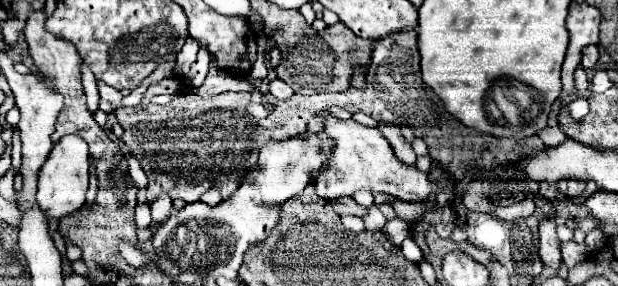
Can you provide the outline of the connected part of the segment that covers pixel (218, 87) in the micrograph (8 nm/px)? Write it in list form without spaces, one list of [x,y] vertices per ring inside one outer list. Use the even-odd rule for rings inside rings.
[[[210,68],[204,84],[198,88],[200,96],[214,96],[214,94],[222,94],[222,92],[251,92],[254,90],[252,84],[248,80],[240,80],[236,74],[232,72],[222,72],[218,68]]]

